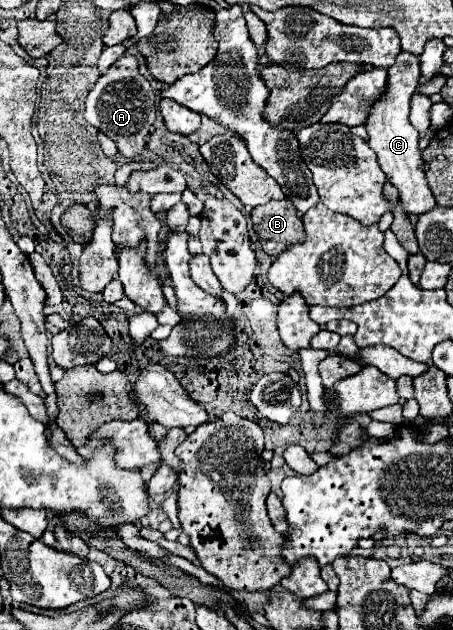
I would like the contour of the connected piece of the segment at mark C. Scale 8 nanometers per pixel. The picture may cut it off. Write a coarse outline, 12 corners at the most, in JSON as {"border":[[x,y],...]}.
{"border":[[399,52],[365,124],[407,216],[435,208],[409,96],[419,56]]}

